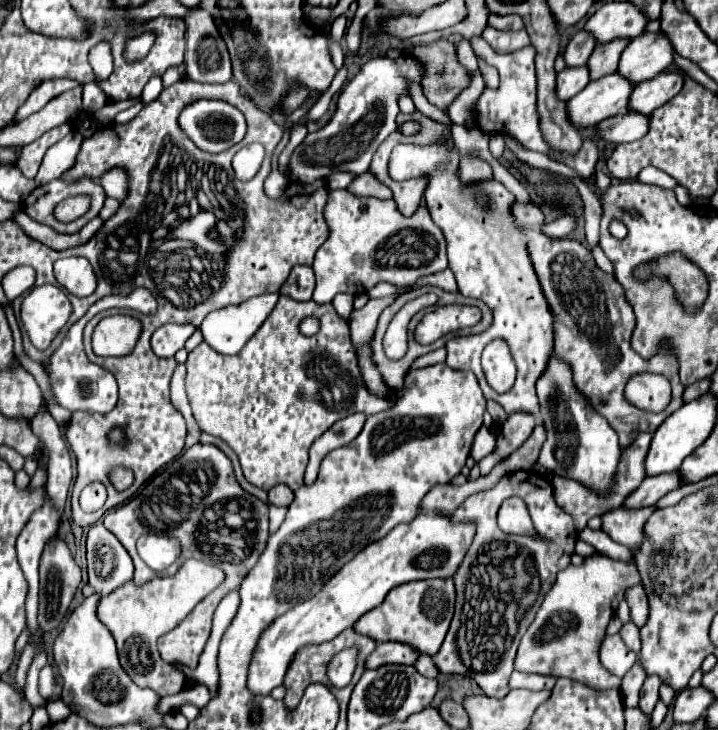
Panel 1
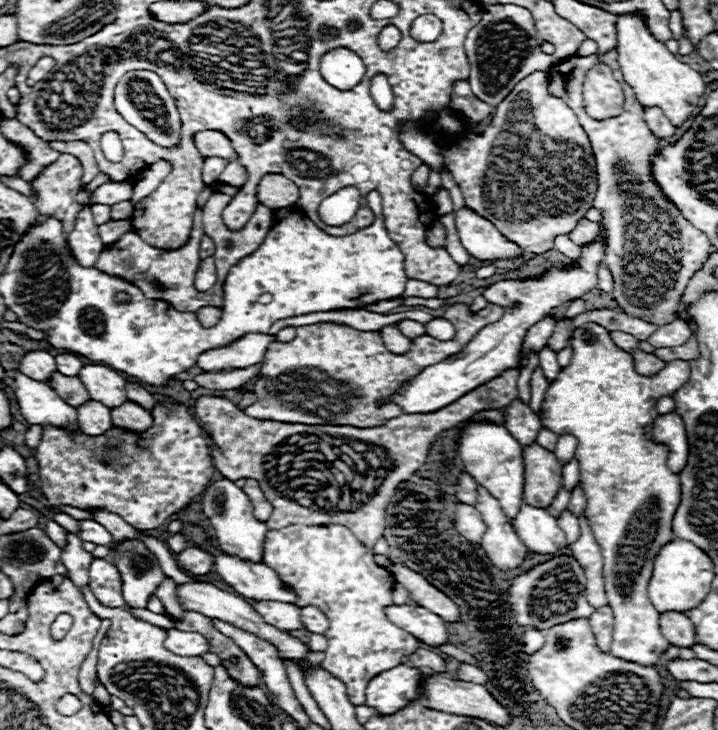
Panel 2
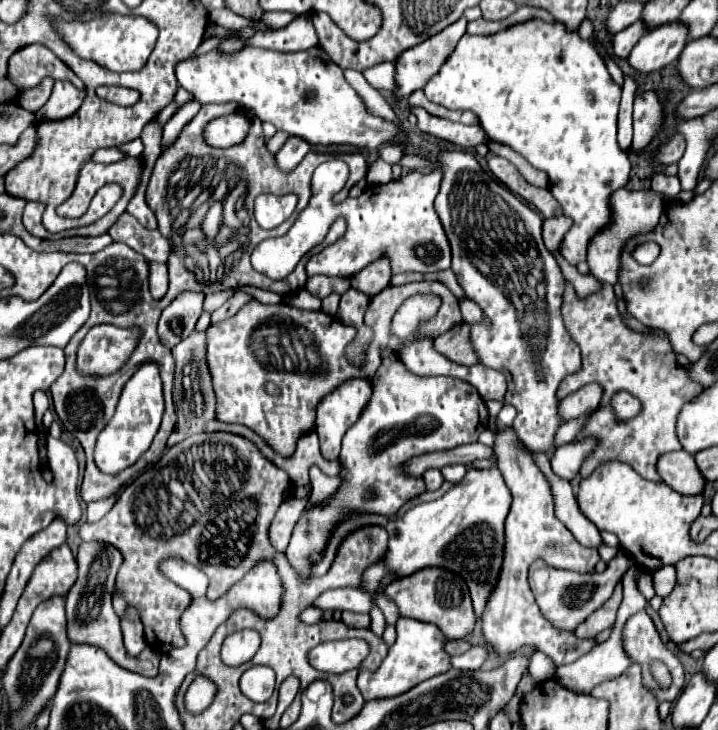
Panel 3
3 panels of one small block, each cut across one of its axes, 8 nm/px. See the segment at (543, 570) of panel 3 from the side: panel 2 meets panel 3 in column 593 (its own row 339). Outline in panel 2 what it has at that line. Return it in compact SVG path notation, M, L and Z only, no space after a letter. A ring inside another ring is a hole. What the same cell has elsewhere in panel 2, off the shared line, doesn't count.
M594 322L584 324L572 338L572 360L548 386L546 400L542 404L542 424L556 434L572 434L578 440L574 458L580 468L580 486L586 496L586 518L590 530L600 546L604 558L604 588L608 606L614 610L614 636L610 654L628 662L654 666L670 642L660 632L660 614L648 600L648 584L654 570L654 560L662 546L674 540L672 520L682 500L680 478L666 468L670 448L652 440L652 428L660 416L656 402L664 396L672 396L690 378L690 364L686 360L668 362L658 374L640 376L634 370L634 358L630 352L618 348L610 332Z

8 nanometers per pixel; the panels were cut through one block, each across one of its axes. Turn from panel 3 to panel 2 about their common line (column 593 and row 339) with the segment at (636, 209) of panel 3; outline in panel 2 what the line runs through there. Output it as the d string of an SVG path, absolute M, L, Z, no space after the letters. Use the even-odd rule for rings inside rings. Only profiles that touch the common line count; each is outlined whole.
M244 336L242 340L236 340L234 344L214 350L214 352L204 352L198 358L198 366L204 372L226 372L226 370L236 370L236 368L248 368L252 364L258 364L264 354L266 346L274 342L276 336Z

